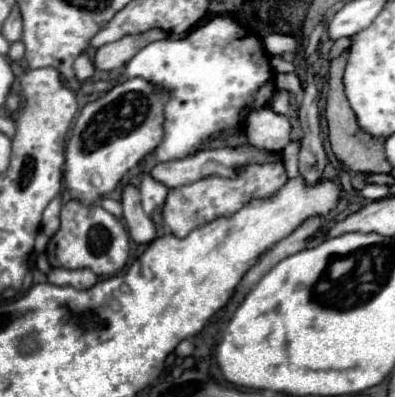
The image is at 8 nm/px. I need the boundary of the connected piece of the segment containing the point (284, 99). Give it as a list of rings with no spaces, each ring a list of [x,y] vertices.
[[[279,90],[279,96],[273,102],[273,110],[279,114],[289,114],[289,106],[291,106],[291,96],[287,90]]]

